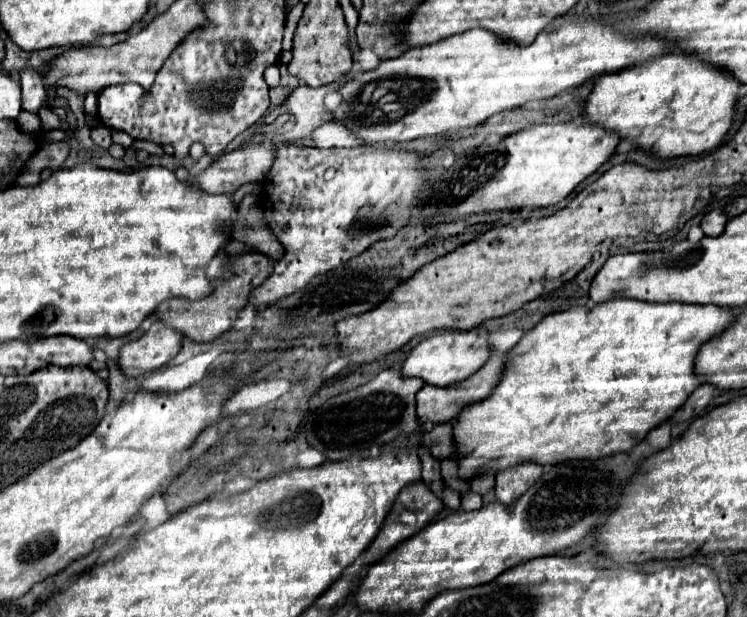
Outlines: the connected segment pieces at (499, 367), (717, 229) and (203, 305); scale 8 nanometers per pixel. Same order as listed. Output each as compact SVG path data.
M495 350L491 352L491 356L489 356L489 360L473 374L473 376L469 376L469 378L465 378L465 380L461 380L459 384L451 384L451 386L447 387L438 387L434 385L425 384L417 392L417 420L421 422L421 424L443 424L443 422L451 422L465 406L469 406L469 404L475 404L475 402L479 402L479 400L483 400L483 398L487 398L491 392L493 392L493 388L495 388L495 384L499 382L499 376L501 376L501 372L503 372L503 362L505 362L505 354L497 354Z
M715 208L703 216L701 230L705 236L719 236L723 232L725 224L727 224L727 216L719 208Z
M243 252L239 256L235 256L229 262L229 268L235 272L235 276L225 278L225 280L215 280L213 282L213 292L203 298L203 300L183 300L183 298L173 298L167 302L161 302L153 316L163 322L165 326L173 328L175 332L183 334L183 338L189 338L193 342L213 342L215 338L219 338L223 332L227 332L231 328L231 324L235 322L237 314L243 310L243 306L249 300L249 294L253 292L251 288L251 278L249 278L249 264L251 264L251 252Z

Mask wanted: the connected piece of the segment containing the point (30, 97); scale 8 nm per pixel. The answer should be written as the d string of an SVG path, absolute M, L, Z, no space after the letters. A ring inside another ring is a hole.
M35 70L21 72L21 108L27 112L39 112L45 102L47 92L41 84L41 74Z

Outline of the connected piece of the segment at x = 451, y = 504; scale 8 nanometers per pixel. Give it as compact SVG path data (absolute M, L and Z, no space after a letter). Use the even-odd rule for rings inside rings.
M445 485L443 490L443 503L451 510L459 510L461 507L461 498L455 491Z

